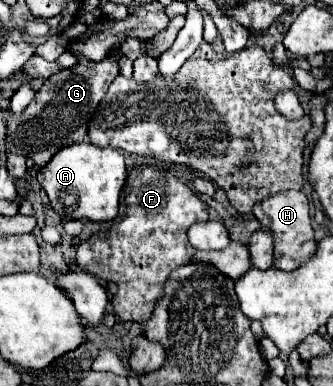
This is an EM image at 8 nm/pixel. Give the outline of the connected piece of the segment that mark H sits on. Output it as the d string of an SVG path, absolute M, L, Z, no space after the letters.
M280 192L262 202L258 202L252 214L260 220L262 226L274 232L274 266L280 270L294 270L298 268L316 246L314 230L308 214L308 198L302 192Z

